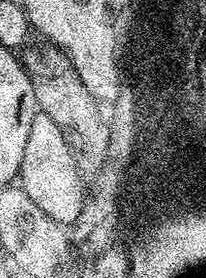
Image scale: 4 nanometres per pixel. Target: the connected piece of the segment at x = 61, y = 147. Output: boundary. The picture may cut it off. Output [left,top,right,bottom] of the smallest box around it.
[18,112,80,222]

